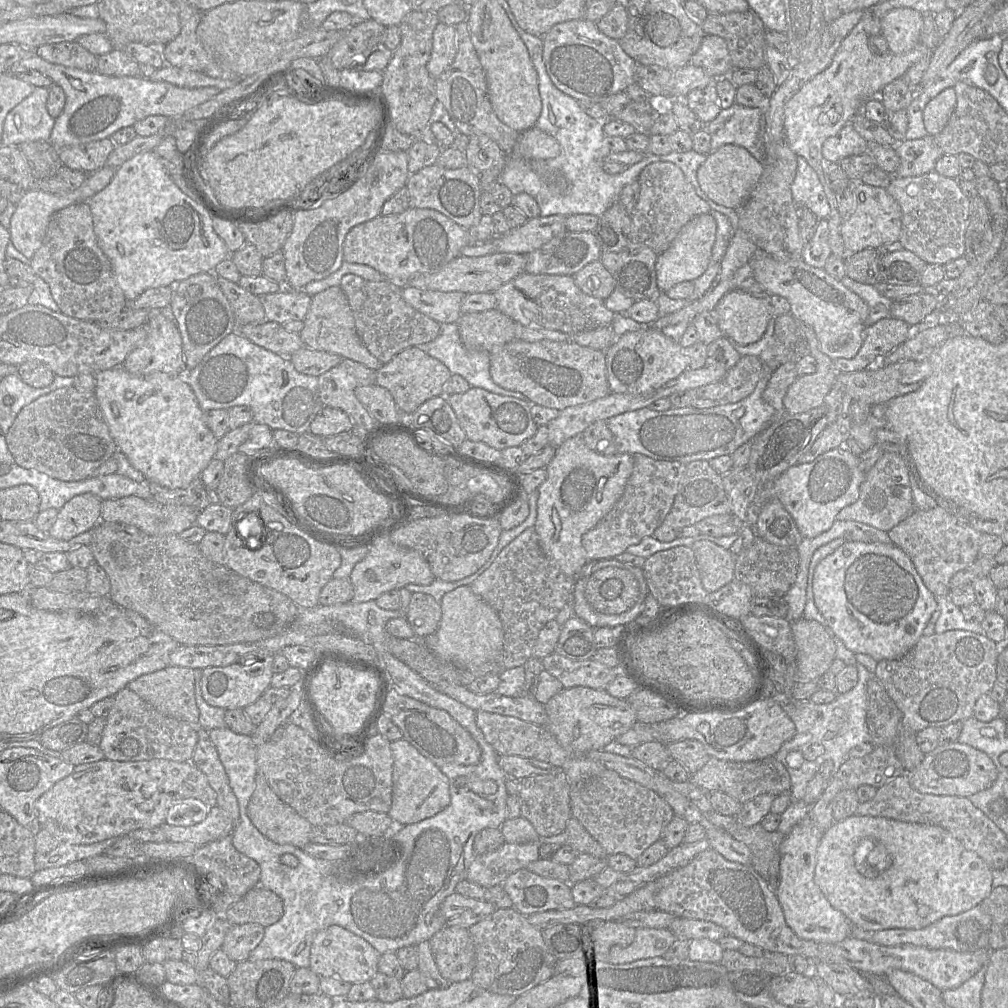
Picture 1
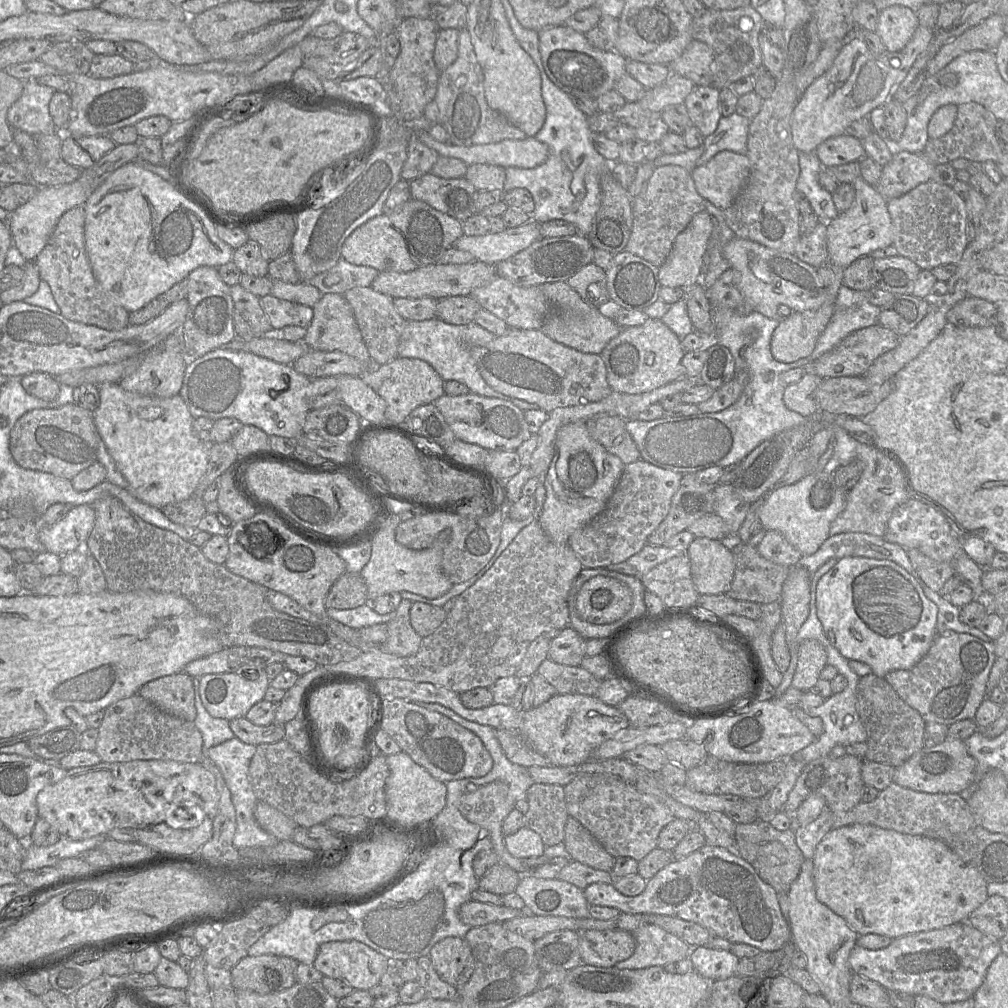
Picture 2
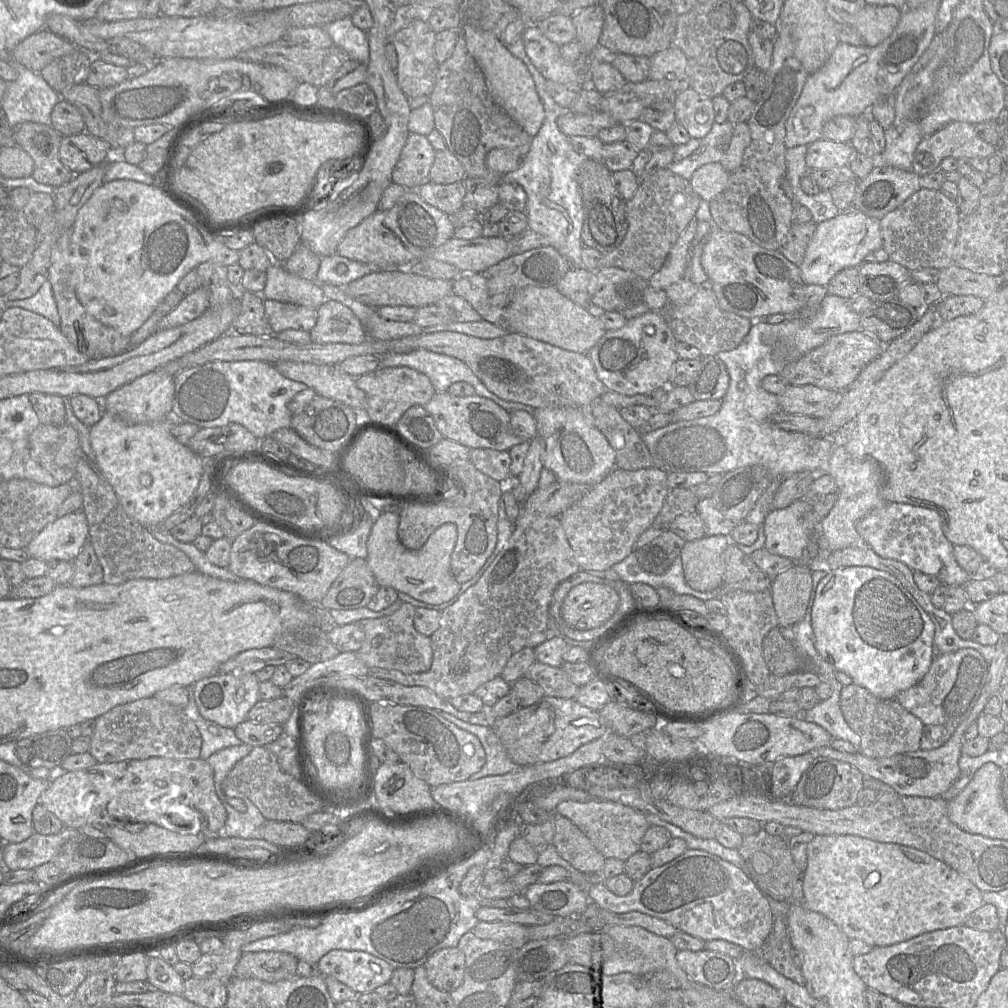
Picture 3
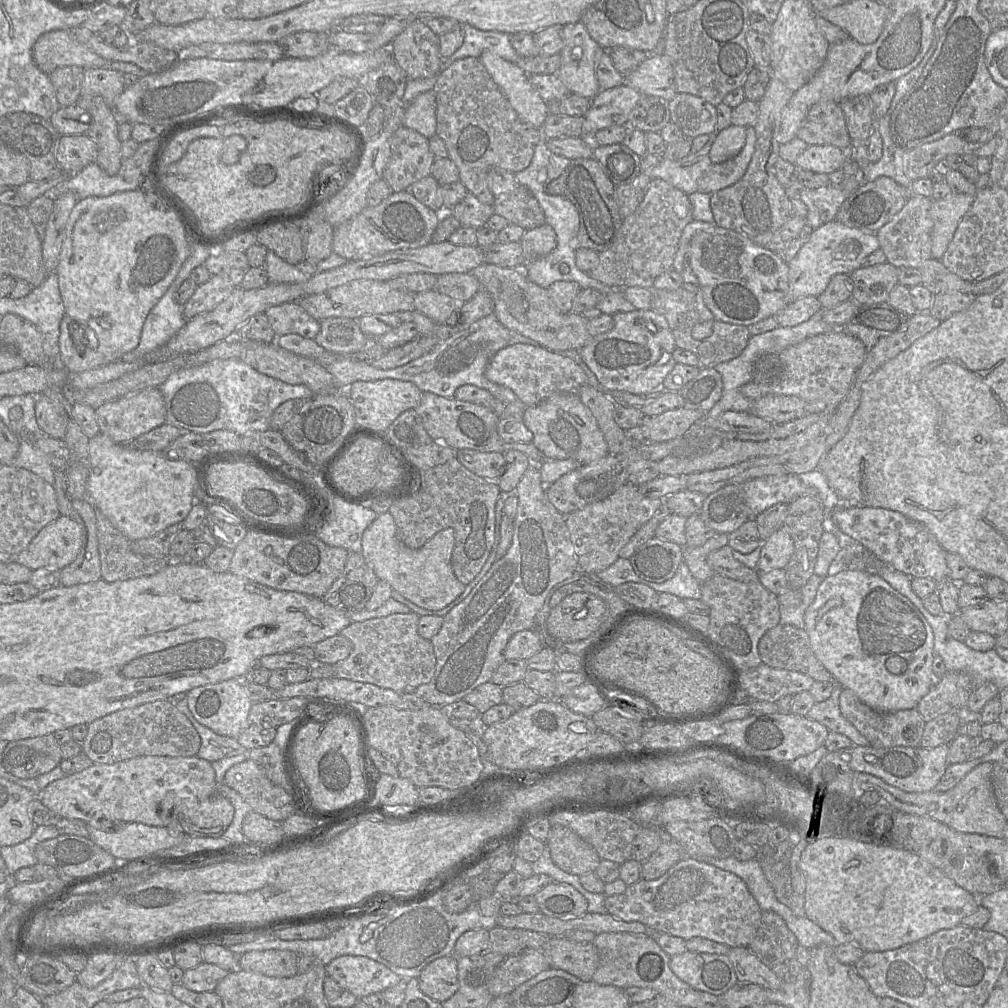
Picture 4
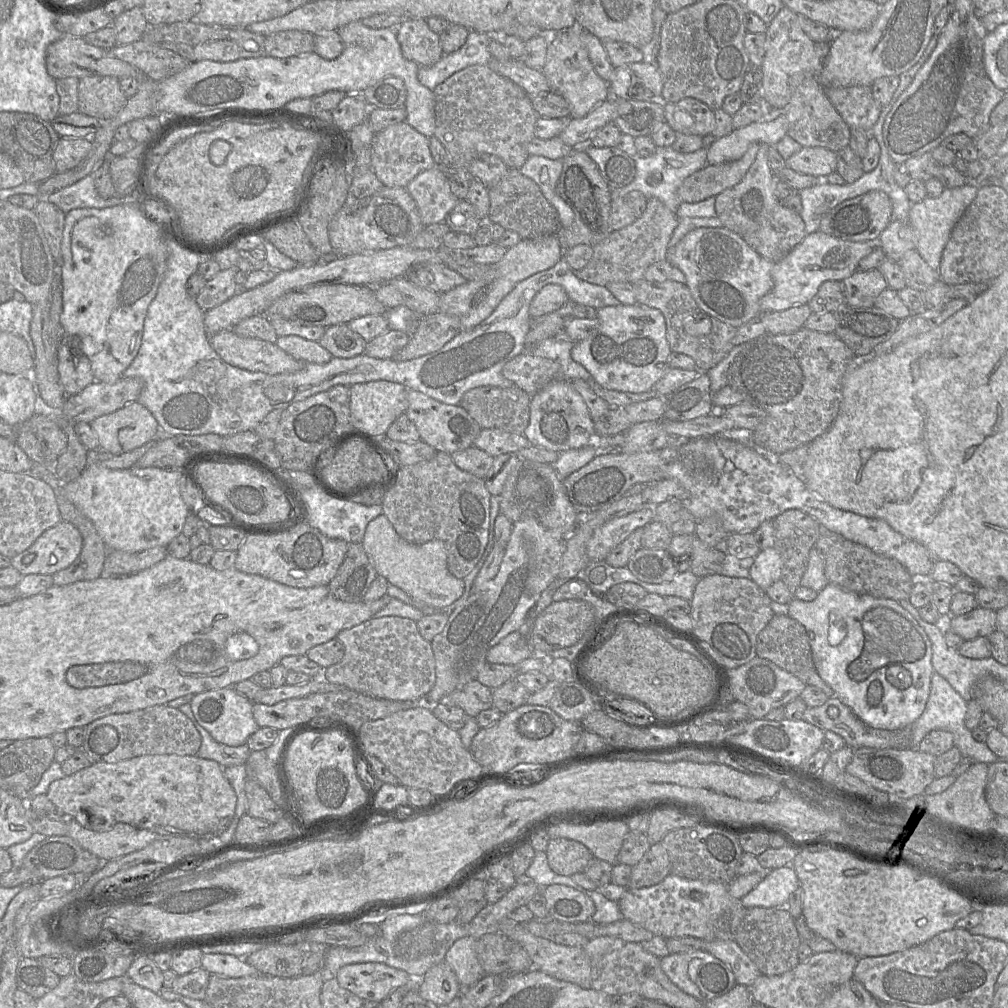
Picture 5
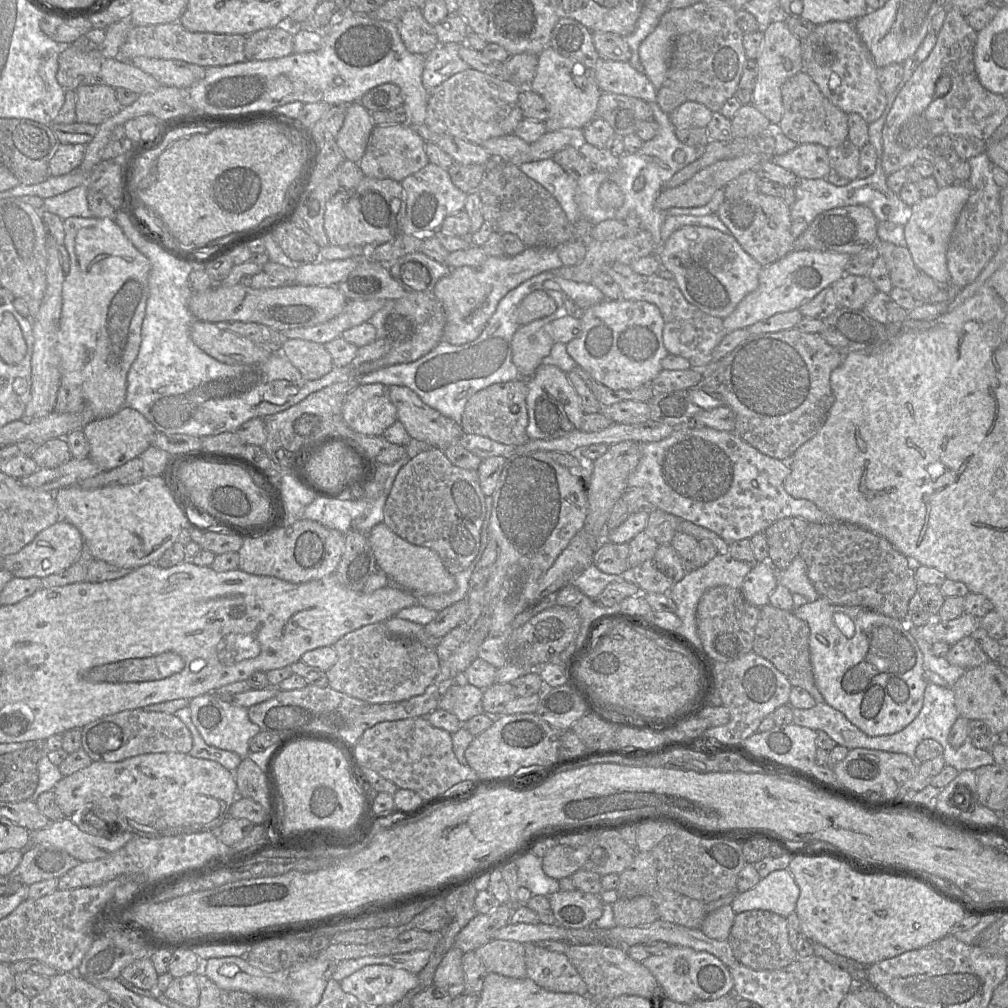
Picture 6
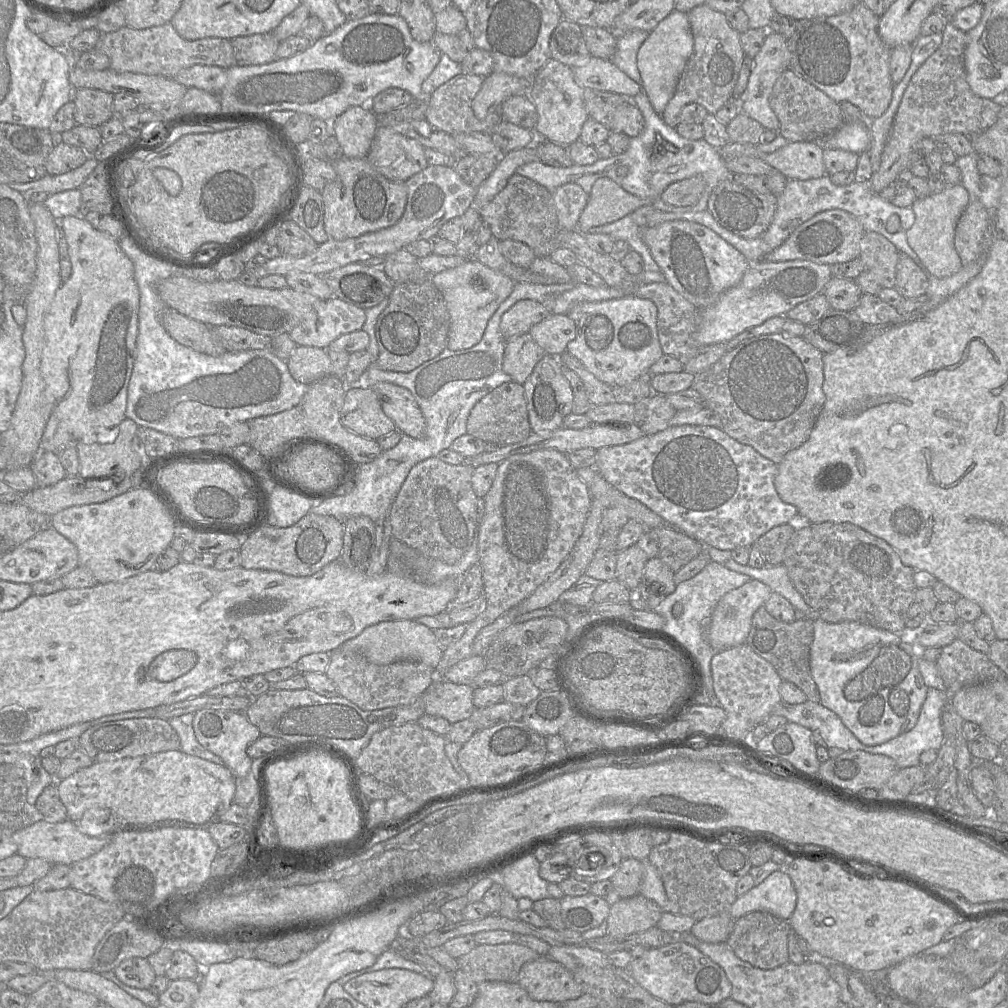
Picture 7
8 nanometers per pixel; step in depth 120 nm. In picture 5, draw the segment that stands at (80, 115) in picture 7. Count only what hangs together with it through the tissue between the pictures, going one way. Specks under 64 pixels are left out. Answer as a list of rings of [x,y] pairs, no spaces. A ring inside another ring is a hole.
[[[91,75],[79,79],[78,111],[85,115],[107,121],[121,111],[126,101],[117,77]]]

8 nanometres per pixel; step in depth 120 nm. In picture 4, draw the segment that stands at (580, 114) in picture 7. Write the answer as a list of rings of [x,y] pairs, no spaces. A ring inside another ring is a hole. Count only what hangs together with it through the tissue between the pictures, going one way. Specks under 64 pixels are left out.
[[[580,21],[563,26],[560,30],[560,36],[564,47],[559,53],[561,63],[556,75],[570,94],[592,100],[601,91],[596,78],[596,67],[603,49],[591,38],[586,27]]]

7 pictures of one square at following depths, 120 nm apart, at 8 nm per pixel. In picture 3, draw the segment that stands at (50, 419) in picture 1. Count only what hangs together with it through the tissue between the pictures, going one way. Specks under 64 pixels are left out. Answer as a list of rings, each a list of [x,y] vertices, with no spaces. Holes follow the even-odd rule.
[[[68,423],[60,426],[40,424],[29,437],[29,453],[60,485],[65,484],[74,477],[77,461],[81,457],[78,434]]]

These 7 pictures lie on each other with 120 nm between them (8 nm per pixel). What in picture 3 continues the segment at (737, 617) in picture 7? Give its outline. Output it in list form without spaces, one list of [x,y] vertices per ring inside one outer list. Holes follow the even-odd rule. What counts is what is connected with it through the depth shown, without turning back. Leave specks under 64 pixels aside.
[[[805,498],[783,509],[771,509],[762,525],[766,535],[764,548],[772,554],[799,560],[808,543],[804,518],[810,510],[811,505]]]

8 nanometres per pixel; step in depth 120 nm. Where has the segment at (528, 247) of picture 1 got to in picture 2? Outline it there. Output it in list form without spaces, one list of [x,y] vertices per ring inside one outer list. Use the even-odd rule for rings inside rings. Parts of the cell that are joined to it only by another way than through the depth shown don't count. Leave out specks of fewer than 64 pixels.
[[[530,220],[524,225],[483,236],[461,236],[453,246],[470,252],[475,260],[496,265],[523,251],[541,238],[540,225]]]

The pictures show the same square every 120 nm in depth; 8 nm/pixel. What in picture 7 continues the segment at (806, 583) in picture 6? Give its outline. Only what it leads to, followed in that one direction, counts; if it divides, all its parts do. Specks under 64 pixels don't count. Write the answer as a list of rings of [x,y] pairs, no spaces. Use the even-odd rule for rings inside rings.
[[[733,558],[724,564],[728,569],[748,575],[751,579],[758,580],[766,584],[771,591],[785,597],[795,609],[803,612],[806,618],[816,620],[812,614],[811,608],[804,601],[800,593],[791,582],[787,568],[784,564],[766,565],[762,568],[753,568],[751,566],[737,563]]]

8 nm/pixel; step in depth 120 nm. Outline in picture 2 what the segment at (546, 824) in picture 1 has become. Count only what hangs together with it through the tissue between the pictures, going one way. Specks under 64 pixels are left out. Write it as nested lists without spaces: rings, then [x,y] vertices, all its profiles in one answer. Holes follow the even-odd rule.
[[[533,783],[527,790],[529,809],[524,814],[524,826],[538,833],[545,846],[564,840],[567,812],[564,786]]]

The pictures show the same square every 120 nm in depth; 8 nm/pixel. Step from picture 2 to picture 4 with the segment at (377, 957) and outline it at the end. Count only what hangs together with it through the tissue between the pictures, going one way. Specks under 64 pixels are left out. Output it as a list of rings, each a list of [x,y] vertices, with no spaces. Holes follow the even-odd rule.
[[[342,955],[326,965],[327,976],[358,999],[396,985],[402,977],[369,957]]]

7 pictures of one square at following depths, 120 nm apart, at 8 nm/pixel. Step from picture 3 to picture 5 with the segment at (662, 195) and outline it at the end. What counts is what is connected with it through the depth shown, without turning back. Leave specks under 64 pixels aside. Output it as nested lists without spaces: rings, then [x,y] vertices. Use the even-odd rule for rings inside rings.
[[[659,199],[647,200],[643,214],[632,224],[612,231],[607,238],[593,246],[593,255],[587,265],[573,270],[581,280],[591,284],[605,286],[611,282],[636,282],[644,279],[646,269],[668,257],[668,243],[677,227],[679,217]]]

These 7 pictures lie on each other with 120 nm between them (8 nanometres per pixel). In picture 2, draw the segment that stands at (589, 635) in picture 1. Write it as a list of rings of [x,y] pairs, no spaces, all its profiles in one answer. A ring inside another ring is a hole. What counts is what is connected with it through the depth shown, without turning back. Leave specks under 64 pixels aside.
[[[571,626],[562,629],[550,642],[548,658],[554,662],[579,666],[585,657],[585,639]]]

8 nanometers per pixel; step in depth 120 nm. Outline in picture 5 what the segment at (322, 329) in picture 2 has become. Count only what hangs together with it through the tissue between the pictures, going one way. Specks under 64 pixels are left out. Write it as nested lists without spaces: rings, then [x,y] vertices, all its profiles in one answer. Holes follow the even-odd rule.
[[[337,324],[327,327],[318,341],[333,357],[352,358],[364,353],[367,341],[352,331],[348,324]]]

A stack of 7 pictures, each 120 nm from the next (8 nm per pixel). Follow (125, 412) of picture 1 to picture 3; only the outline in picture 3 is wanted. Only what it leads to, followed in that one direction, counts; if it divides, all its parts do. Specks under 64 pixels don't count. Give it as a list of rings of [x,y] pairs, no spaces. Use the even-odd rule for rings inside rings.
[[[103,411],[101,419],[90,428],[90,443],[92,450],[96,456],[96,465],[101,471],[104,478],[109,482],[109,484],[114,489],[116,496],[122,505],[126,514],[141,524],[142,526],[149,528],[153,526],[162,526],[163,522],[172,515],[180,507],[184,506],[192,497],[196,491],[200,478],[204,470],[204,459],[197,453],[195,453],[188,445],[178,442],[174,436],[171,434],[171,429],[173,427],[173,422],[181,422],[172,420],[170,418],[163,419],[155,423],[143,423],[143,424],[128,424],[110,413]]]

